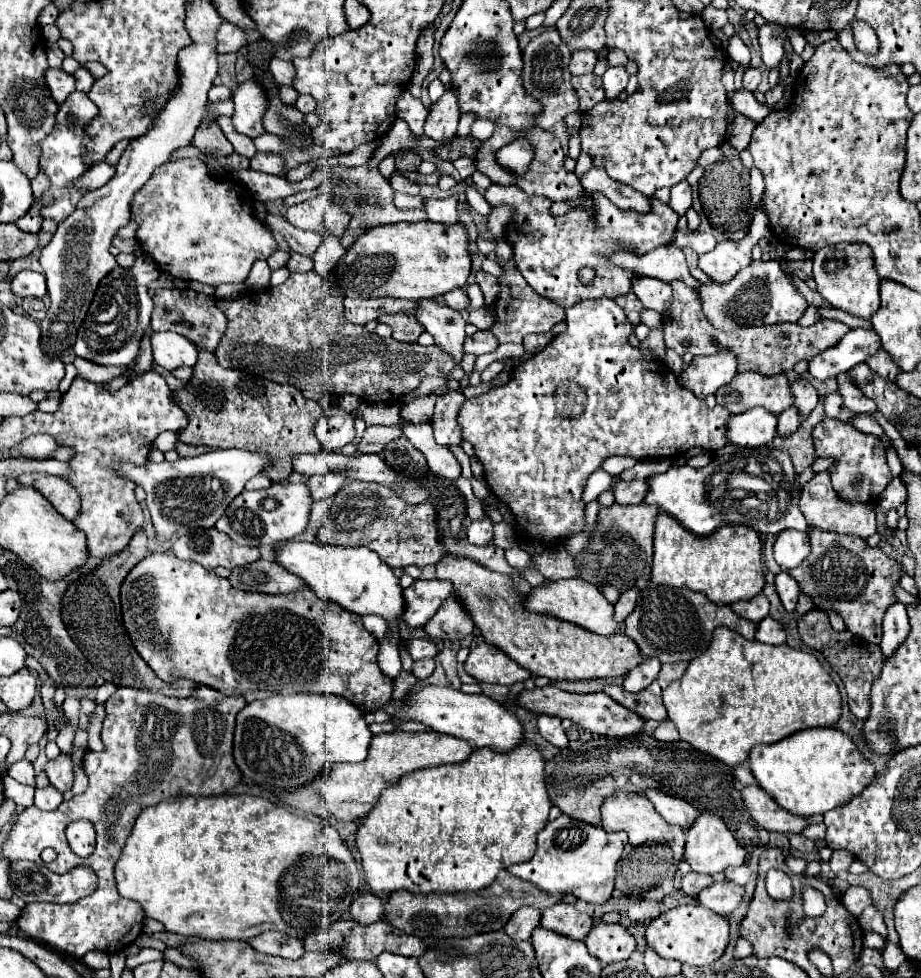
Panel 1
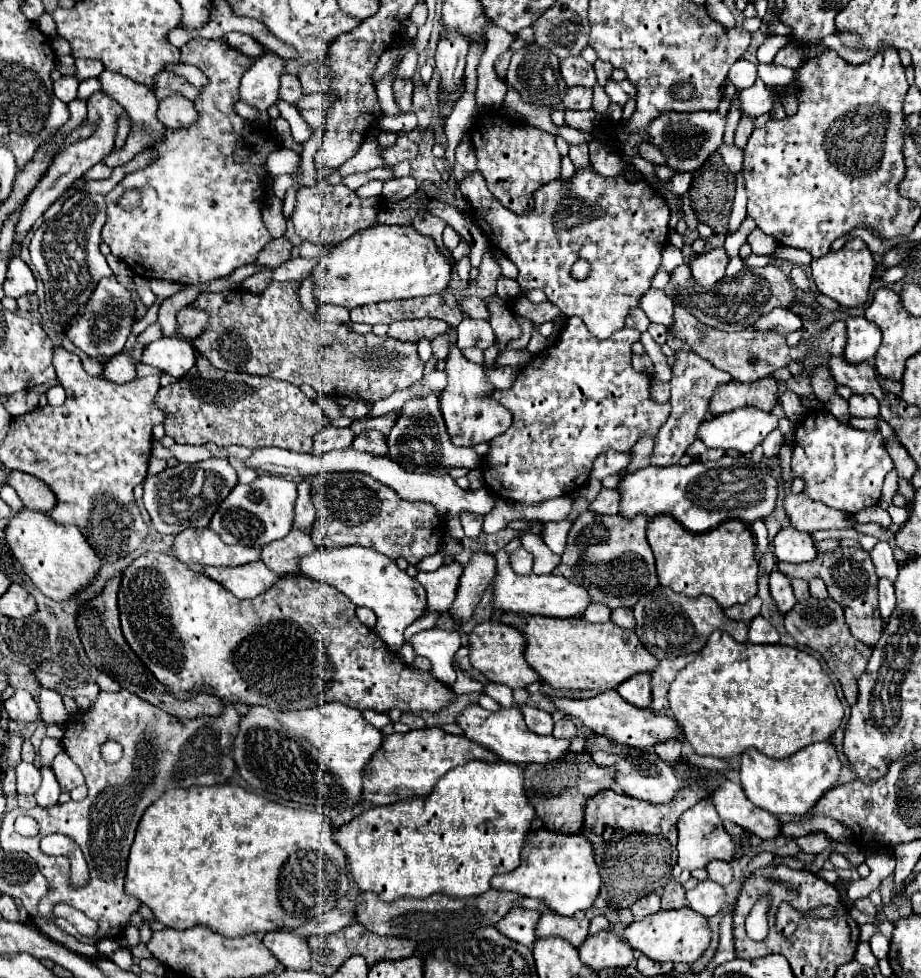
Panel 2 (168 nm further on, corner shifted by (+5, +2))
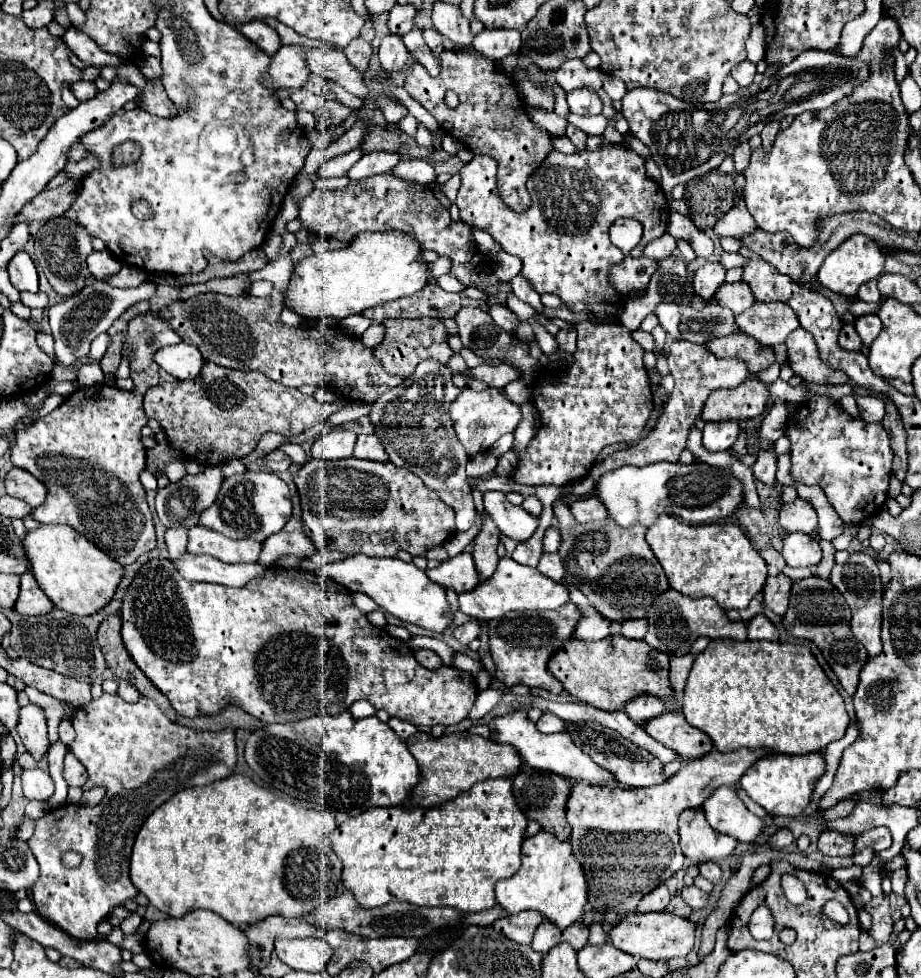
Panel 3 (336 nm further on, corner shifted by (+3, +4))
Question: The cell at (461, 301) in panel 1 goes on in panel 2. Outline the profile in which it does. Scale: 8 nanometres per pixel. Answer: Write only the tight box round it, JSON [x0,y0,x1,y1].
[460,295,488,319]

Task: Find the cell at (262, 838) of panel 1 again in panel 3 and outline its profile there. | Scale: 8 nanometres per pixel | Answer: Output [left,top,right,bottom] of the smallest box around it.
[130,775,342,929]

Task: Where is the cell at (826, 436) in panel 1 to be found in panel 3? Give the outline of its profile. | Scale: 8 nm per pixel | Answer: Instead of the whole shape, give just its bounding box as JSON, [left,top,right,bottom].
[786,397,892,523]

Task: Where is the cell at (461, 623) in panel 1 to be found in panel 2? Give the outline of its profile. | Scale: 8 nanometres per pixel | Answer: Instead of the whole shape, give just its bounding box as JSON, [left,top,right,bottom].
[448,553,496,623]

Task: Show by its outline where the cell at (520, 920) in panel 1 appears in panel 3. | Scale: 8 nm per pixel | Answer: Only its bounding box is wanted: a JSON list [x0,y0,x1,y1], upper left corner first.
[492,911,542,943]

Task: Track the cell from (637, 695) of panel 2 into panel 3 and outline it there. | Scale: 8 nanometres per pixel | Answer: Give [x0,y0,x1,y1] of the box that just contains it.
[626,695,666,727]

